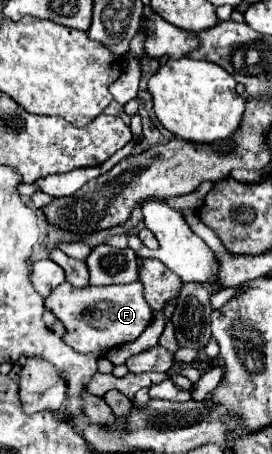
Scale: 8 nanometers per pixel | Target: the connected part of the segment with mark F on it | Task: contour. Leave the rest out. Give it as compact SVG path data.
M64 282L52 296L46 298L46 306L56 314L56 318L66 326L64 342L80 354L100 354L108 350L134 342L152 322L154 310L144 298L144 288L140 282L124 286L84 286L74 288Z

